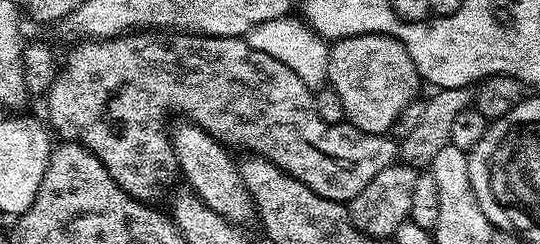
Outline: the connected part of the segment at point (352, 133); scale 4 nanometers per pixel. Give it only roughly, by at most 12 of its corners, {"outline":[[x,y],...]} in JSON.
{"outline":[[238,36],[83,40],[45,95],[56,137],[134,200],[179,163],[170,112],[350,202],[390,135],[327,124]]}

